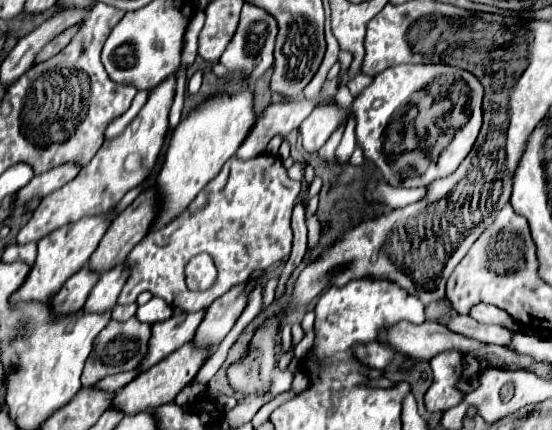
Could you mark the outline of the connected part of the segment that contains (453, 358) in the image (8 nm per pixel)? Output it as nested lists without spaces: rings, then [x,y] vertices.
[[[441,352],[431,360],[433,384],[425,392],[427,412],[449,410],[463,402],[465,394],[457,388],[461,382],[461,358],[459,352]]]

